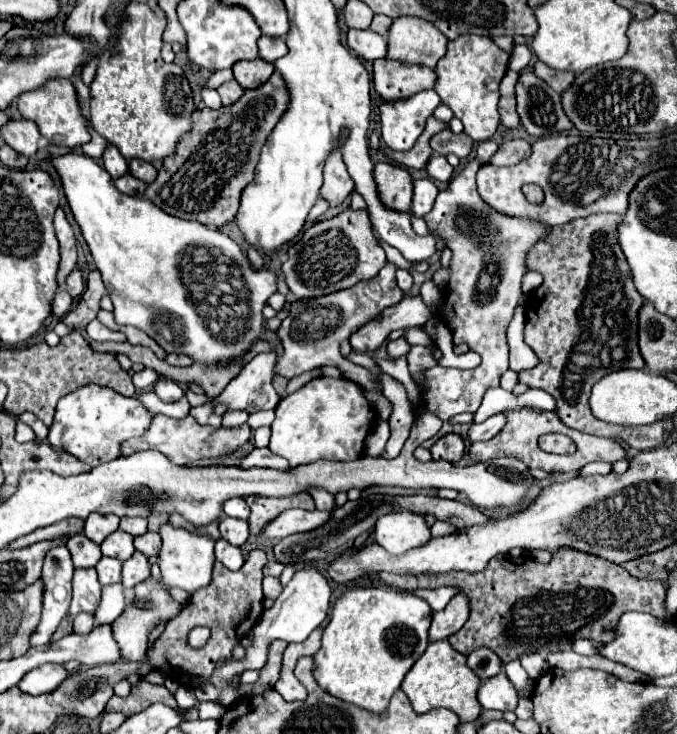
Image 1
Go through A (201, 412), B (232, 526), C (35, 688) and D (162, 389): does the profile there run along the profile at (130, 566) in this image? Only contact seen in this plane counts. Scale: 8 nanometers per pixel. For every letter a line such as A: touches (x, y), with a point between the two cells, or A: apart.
A: apart
B: apart
C: apart
D: apart

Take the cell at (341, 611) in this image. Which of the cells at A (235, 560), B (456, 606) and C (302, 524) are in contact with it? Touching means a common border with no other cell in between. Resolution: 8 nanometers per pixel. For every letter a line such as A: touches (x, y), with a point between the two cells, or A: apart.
A: apart
B: touches (428, 627)
C: apart

